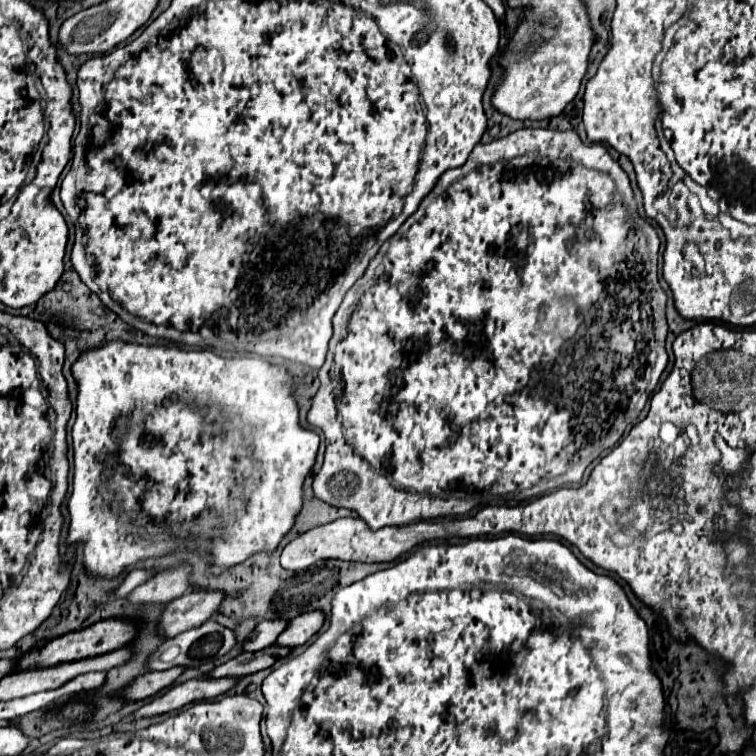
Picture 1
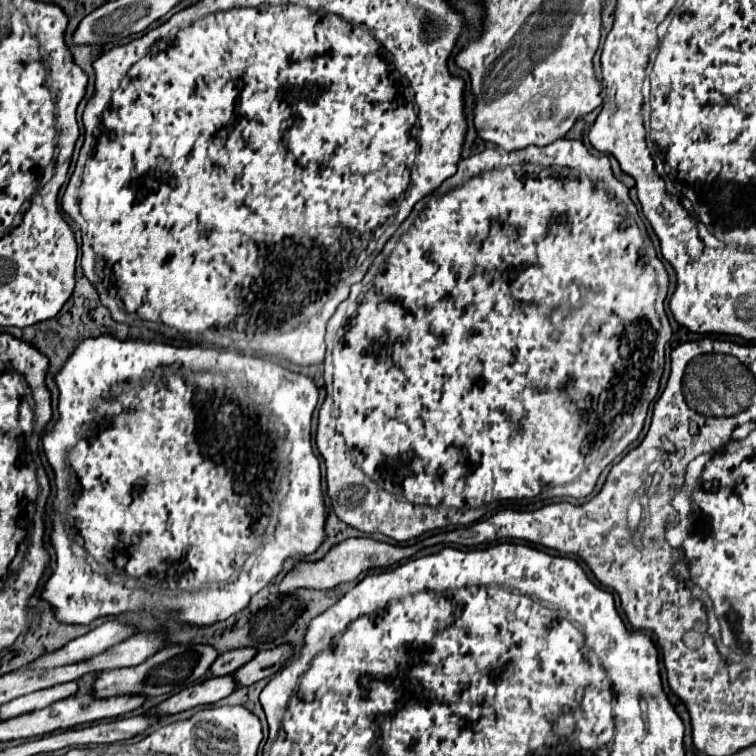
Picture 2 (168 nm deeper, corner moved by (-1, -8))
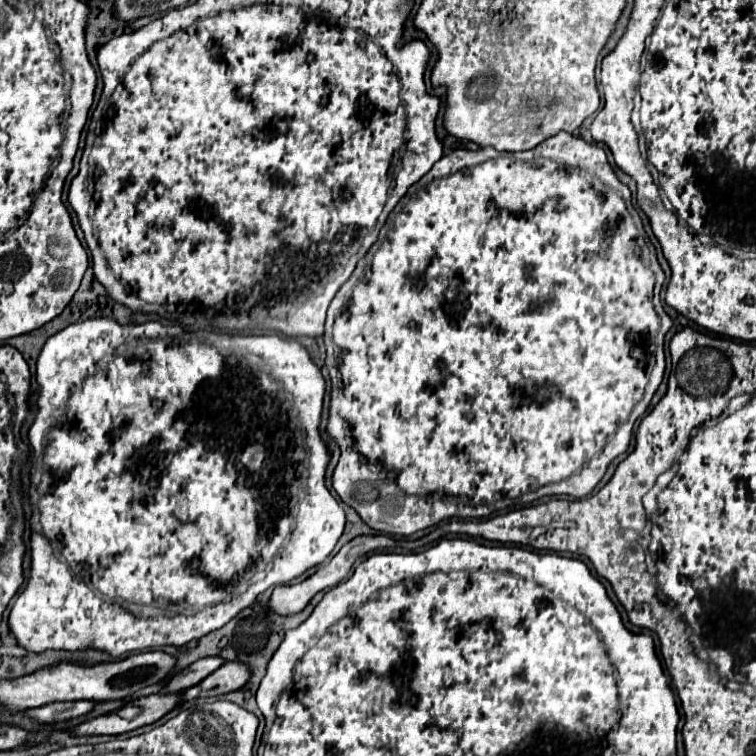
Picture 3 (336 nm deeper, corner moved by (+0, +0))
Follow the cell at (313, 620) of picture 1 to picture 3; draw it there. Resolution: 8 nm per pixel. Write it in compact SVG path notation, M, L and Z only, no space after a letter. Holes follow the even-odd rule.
M226 662L222 668L206 676L202 682L188 688L182 702L194 700L194 698L214 698L214 696L240 690L248 680L250 680L250 670L246 670L242 662Z

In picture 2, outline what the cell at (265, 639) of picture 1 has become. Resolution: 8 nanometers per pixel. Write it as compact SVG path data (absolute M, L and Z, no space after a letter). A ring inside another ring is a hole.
M229 650L217 656L217 660L211 664L209 672L211 676L227 676L233 674L235 670L239 670L239 666L243 666L245 662L249 662L255 656L255 650Z

